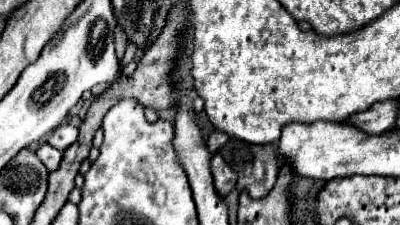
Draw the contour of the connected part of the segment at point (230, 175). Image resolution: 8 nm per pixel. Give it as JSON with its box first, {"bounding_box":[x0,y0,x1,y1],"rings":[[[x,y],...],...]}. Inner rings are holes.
{"bounding_box":[210,154,236,198],"rings":[[[220,154],[212,156],[212,162],[210,162],[210,170],[212,170],[212,176],[214,176],[214,188],[216,192],[224,198],[226,194],[230,194],[230,190],[236,186],[236,172],[232,172],[232,168],[222,160]]]}

